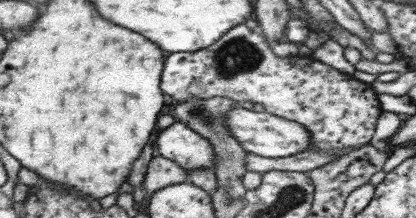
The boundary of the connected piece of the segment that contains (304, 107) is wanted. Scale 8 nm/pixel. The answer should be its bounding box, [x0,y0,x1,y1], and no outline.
[161,24,380,153]

